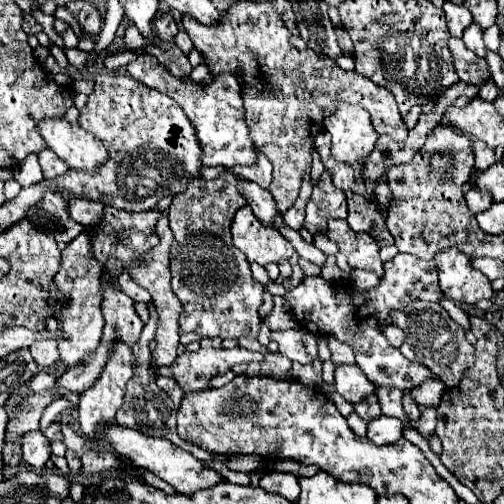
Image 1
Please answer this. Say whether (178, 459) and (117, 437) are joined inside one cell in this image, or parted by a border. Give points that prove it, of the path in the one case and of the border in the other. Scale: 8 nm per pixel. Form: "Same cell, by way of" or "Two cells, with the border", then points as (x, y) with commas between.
Same cell, by way of (148, 453)

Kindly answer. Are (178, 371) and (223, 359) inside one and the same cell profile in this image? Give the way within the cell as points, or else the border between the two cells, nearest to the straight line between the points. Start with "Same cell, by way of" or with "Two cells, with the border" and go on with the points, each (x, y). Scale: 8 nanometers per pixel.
Same cell, by way of (201, 365)

